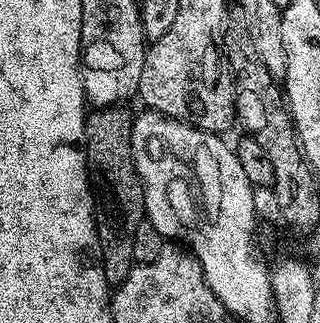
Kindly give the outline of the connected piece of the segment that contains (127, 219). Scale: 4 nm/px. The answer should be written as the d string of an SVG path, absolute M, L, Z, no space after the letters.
M124 106L93 107L86 116L82 141L86 156L94 156L96 162L106 170L106 174L116 190L118 202L122 206L132 206L132 208L112 212L112 216L106 220L104 228L96 228L100 243L100 265L104 268L109 285L112 286L122 283L134 267L132 258L134 248L130 248L130 244L134 244L134 242L130 242L128 238L134 236L136 227L146 218L144 215L144 185L140 183L138 170L134 166L134 158L132 157L132 122L134 116L126 109L127 107Z

